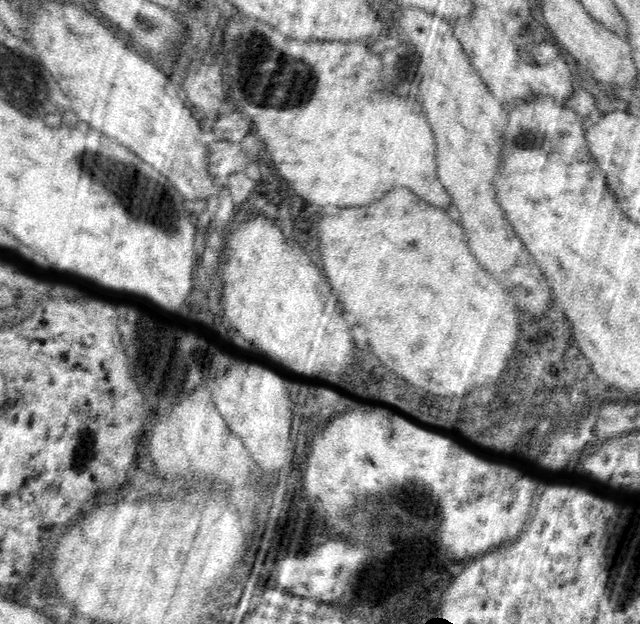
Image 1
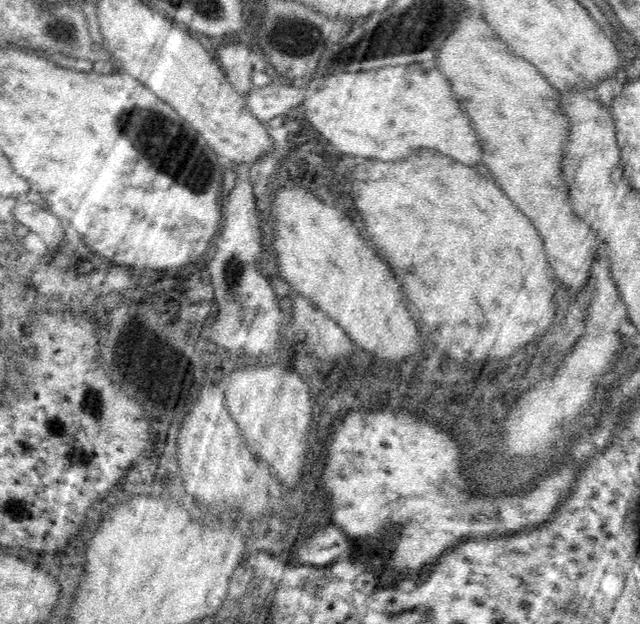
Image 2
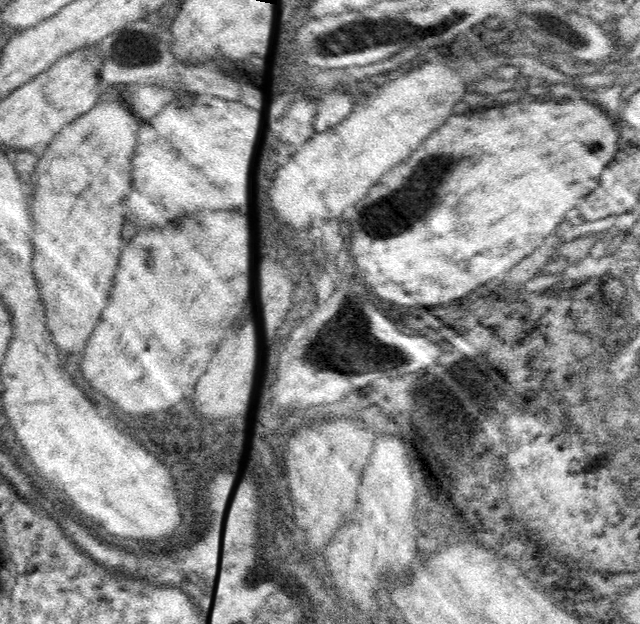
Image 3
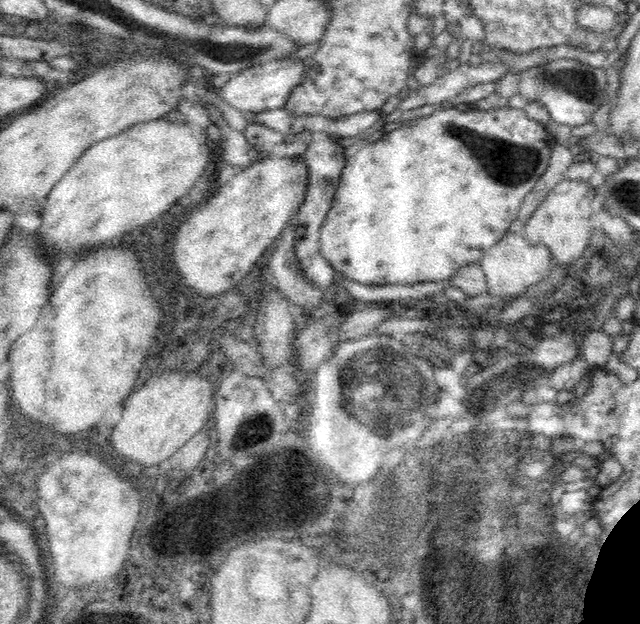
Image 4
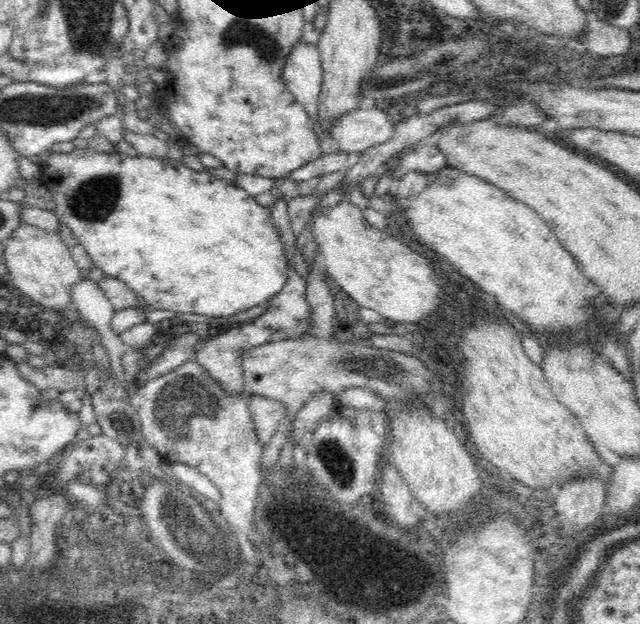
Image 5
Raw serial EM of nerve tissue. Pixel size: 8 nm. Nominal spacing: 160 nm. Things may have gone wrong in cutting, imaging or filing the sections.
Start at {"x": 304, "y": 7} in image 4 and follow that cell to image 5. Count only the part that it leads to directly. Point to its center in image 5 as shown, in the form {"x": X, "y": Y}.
{"x": 303, "y": 74}

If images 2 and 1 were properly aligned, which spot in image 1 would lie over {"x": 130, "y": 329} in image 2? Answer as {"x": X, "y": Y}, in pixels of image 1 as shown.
{"x": 142, "y": 339}

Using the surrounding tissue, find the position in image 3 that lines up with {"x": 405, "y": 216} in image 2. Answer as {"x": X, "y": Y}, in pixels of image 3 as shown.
{"x": 233, "y": 261}

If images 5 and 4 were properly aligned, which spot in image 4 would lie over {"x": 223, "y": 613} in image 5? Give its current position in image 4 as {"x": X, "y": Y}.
{"x": 355, "y": 604}

